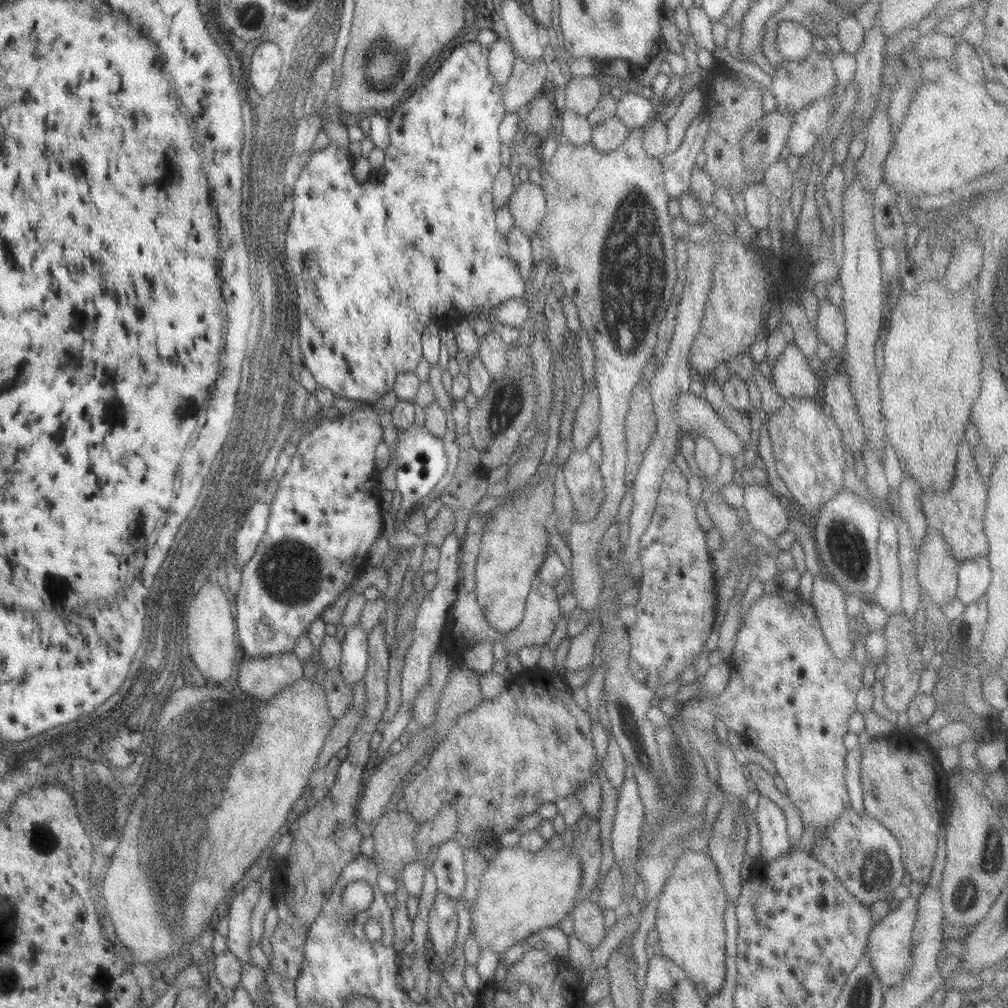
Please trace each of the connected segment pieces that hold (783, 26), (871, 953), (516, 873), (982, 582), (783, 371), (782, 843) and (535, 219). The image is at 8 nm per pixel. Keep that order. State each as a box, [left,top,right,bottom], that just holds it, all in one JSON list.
[[775,21,813,62],[865,895,916,988],[469,842,581,957],[955,557,990,606],[769,344,821,399],[753,795,791,863],[506,180,546,242]]

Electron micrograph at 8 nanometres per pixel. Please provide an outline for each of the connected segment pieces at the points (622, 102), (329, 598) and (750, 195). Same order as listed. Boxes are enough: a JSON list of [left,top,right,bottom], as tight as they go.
[[614,92,651,132],[231,405,385,658],[739,182,770,232]]

